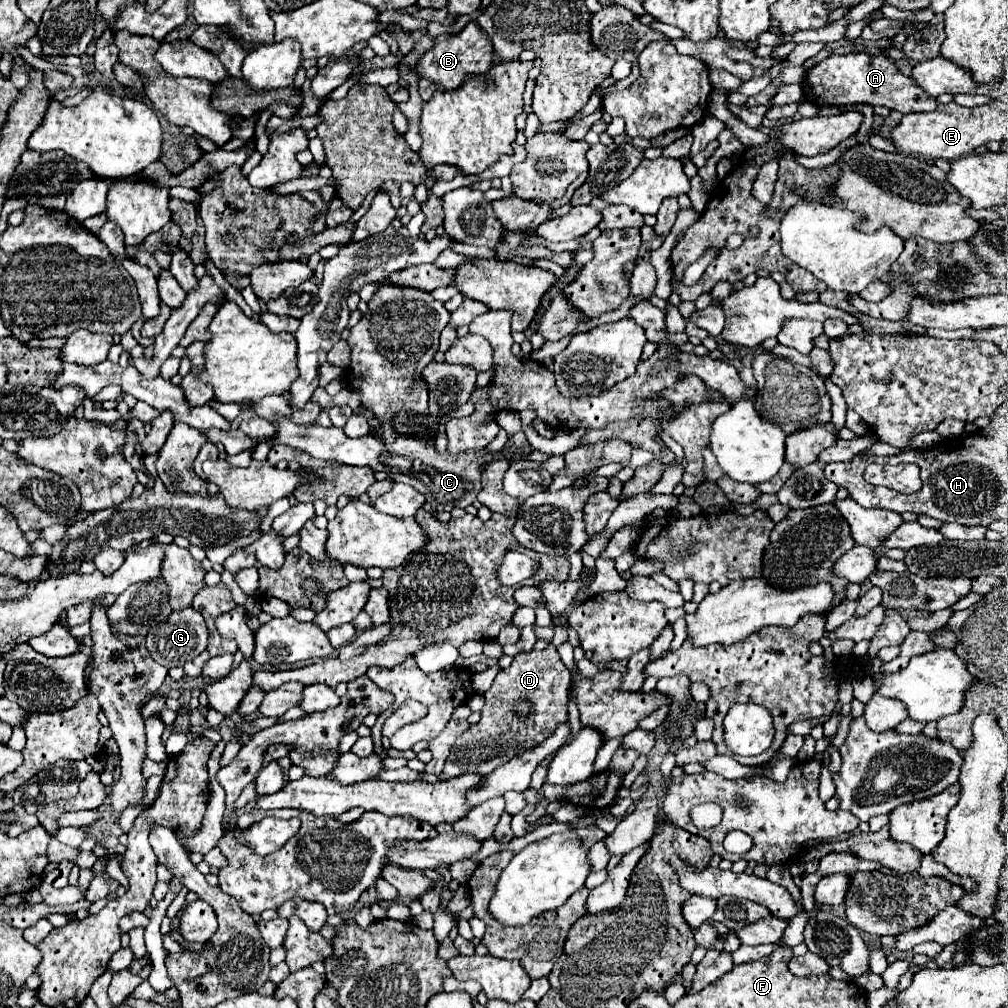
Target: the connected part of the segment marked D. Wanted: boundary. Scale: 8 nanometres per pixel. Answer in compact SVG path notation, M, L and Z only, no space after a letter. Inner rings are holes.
M547 645L543 651L533 649L529 653L517 653L511 667L501 669L491 689L483 693L485 707L481 709L481 721L477 725L471 725L469 731L465 731L457 739L439 779L447 781L463 773L487 775L509 759L541 745L547 737L555 733L561 723L569 721L569 687L569 669L559 659L555 645ZM519 701L529 705L529 713L519 715L515 711Z

